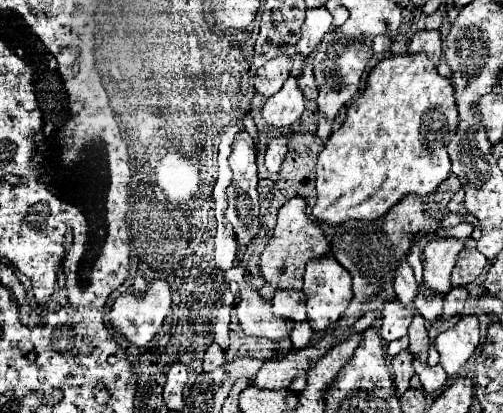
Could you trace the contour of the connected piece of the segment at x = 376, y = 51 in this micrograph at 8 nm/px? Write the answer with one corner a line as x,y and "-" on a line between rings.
378,35
376,39
373,39
373,55
378,57
378,55
386,55
386,53
390,53
390,45
392,45
392,41
390,41
388,37

